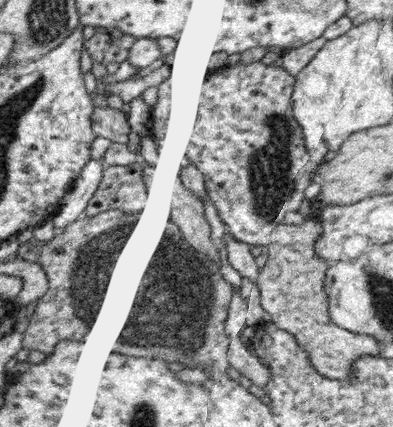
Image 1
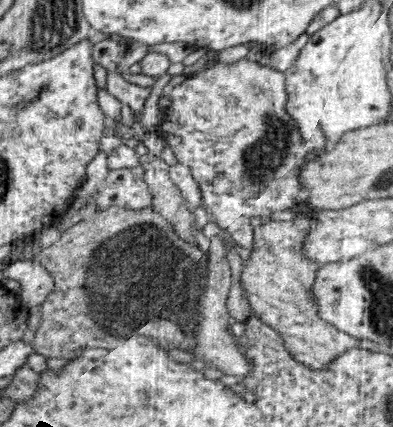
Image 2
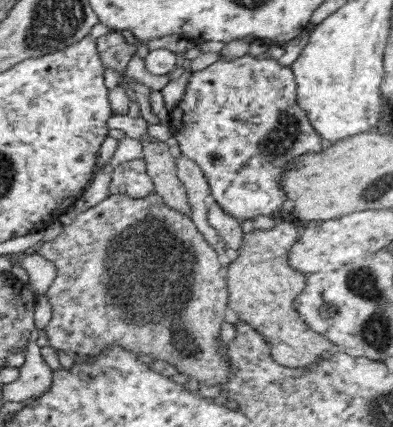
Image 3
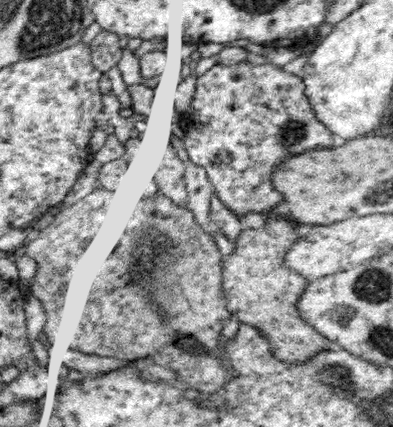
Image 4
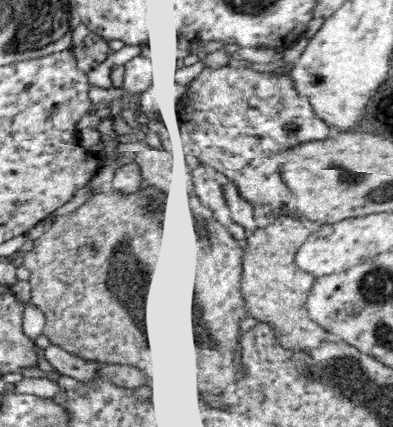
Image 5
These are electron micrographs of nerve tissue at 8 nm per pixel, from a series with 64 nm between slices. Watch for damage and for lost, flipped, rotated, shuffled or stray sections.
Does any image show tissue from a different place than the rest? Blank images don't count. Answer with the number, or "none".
none

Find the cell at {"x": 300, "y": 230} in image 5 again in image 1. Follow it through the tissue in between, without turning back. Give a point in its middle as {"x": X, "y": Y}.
{"x": 292, "y": 284}

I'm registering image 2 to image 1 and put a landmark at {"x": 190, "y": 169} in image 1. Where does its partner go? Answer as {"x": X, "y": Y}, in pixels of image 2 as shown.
{"x": 179, "y": 163}

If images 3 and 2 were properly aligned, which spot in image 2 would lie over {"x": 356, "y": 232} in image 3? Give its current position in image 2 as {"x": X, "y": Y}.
{"x": 363, "y": 223}

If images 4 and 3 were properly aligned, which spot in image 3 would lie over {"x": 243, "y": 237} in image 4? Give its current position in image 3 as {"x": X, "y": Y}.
{"x": 241, "y": 237}

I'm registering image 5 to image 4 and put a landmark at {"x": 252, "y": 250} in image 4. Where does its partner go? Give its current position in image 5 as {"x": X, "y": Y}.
{"x": 273, "y": 249}

